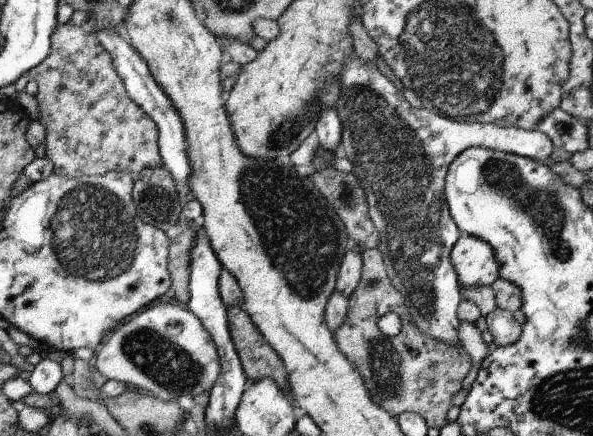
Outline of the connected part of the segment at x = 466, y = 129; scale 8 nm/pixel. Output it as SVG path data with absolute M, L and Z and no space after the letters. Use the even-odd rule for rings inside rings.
M355 53L354 57L343 66L343 72L339 74L339 80L341 80L341 96L338 100L338 106L335 108L339 112L342 126L342 139L339 151L342 156L352 163L353 167L351 172L355 178L358 178L361 186L363 186L363 190L365 190L369 216L371 216L371 222L373 222L373 226L377 228L377 232L379 232L382 241L382 244L378 246L378 249L384 257L387 276L389 276L389 280L391 280L393 286L397 288L397 292L401 292L404 296L405 308L407 308L409 314L411 314L413 322L417 324L417 330L419 330L419 332L425 332L427 336L431 336L431 338L435 338L435 340L441 340L445 346L447 346L447 344L453 346L453 348L455 348L455 346L462 346L461 342L459 342L459 324L461 324L461 321L457 316L457 309L459 308L459 303L462 301L463 296L461 294L459 281L457 280L457 274L455 274L455 268L453 268L453 264L451 264L451 250L455 246L457 240L459 240L461 232L450 214L447 198L445 196L445 179L448 167L451 166L451 162L459 156L460 152L470 148L491 149L505 152L505 154L516 154L517 156L547 163L548 160L551 160L551 153L554 150L553 143L549 140L549 137L545 136L539 129L523 130L522 128L514 126L501 128L498 124L459 122L458 120L451 120L451 118L439 114L435 109L425 105L421 108L413 108L405 97L403 97L403 94L397 90L397 86L379 70L375 62L369 62L369 64L367 64L367 62L363 62L361 58L355 56Z

